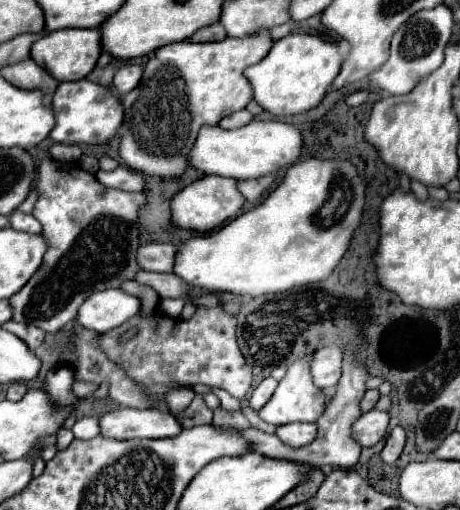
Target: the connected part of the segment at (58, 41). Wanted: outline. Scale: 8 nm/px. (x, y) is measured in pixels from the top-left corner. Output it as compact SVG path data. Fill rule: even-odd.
M64 28L64 30L48 32L40 40L36 40L30 48L30 58L34 62L38 62L38 66L44 68L58 82L64 82L64 80L86 78L92 72L100 52L102 52L100 50L100 32L96 28Z

